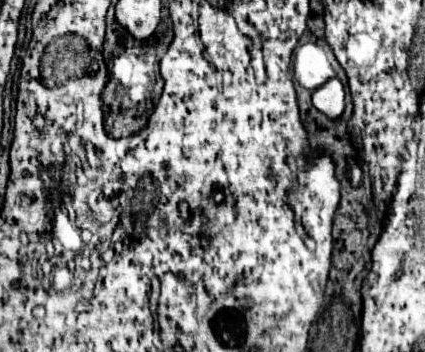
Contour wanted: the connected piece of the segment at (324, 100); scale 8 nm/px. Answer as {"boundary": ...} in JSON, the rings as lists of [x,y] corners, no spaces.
{"boundary":[[[330,78],[326,84],[322,84],[314,96],[314,106],[330,120],[338,120],[346,108],[344,102],[344,86],[338,78]]]}

